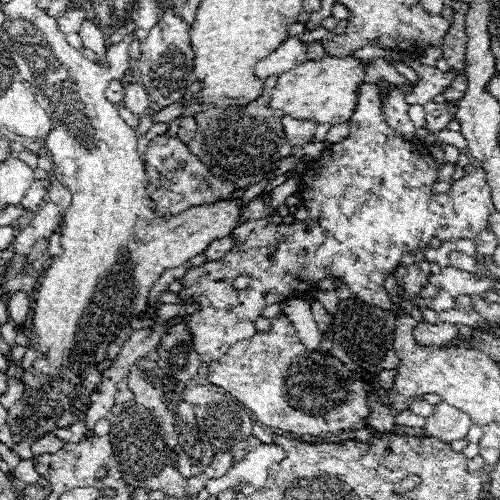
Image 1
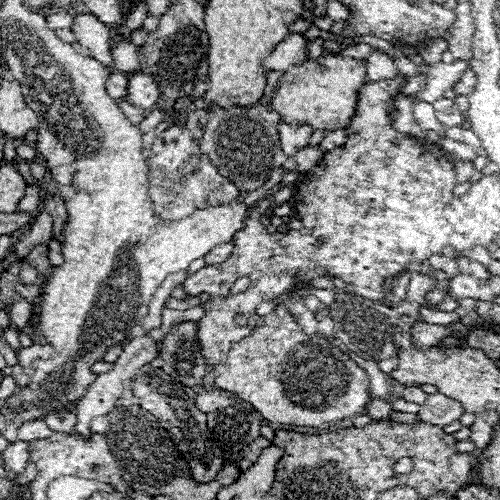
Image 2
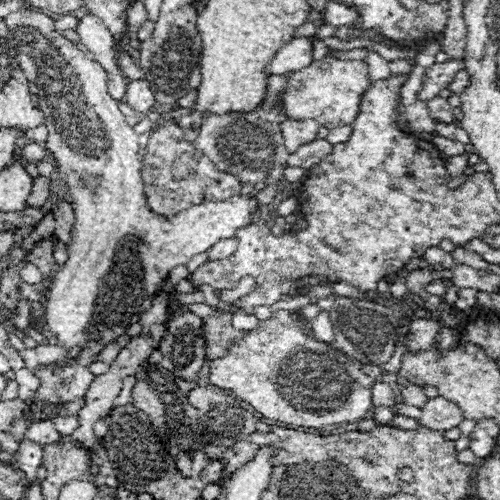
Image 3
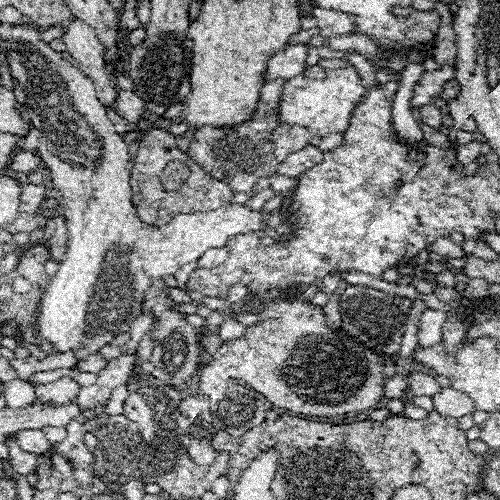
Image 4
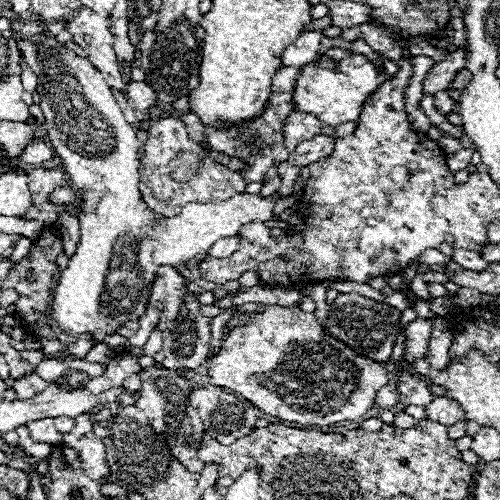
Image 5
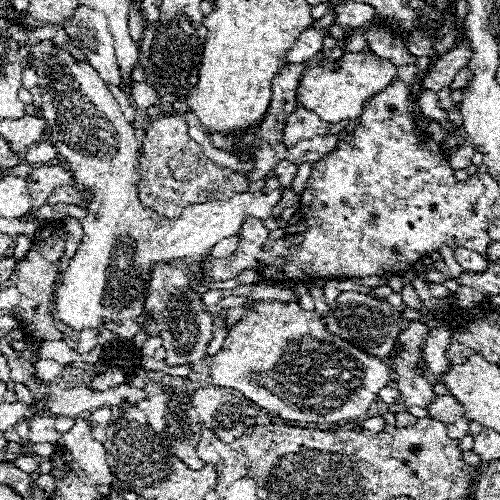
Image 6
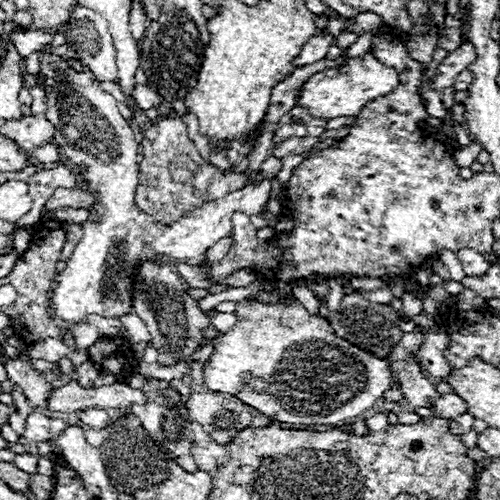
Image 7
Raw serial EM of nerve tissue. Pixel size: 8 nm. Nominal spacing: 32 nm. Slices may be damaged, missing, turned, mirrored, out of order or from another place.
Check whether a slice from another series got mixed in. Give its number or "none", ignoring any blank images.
none

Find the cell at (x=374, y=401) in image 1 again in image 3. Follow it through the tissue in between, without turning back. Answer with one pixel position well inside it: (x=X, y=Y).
(x=383, y=416)

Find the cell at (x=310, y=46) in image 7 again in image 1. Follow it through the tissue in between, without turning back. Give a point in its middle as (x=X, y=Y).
(x=294, y=52)

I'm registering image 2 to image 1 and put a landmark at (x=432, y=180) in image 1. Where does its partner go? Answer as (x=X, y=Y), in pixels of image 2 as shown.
(x=448, y=185)

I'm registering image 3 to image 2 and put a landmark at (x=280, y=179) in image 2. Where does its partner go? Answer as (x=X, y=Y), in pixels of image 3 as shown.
(x=284, y=175)

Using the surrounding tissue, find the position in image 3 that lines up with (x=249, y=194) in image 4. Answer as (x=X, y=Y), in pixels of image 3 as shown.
(x=259, y=184)

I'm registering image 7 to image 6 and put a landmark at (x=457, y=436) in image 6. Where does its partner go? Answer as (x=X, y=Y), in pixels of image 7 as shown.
(x=459, y=432)

